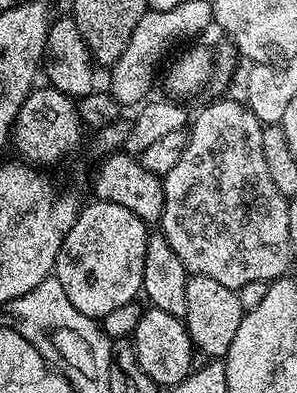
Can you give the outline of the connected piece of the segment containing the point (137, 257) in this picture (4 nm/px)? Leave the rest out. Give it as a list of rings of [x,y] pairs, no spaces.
[[[92,201],[89,207],[85,206],[70,233],[66,233],[56,258],[54,277],[62,281],[70,305],[74,305],[78,313],[100,321],[106,313],[114,313],[114,309],[133,302],[141,294],[142,265],[149,234],[149,224],[122,205]]]

